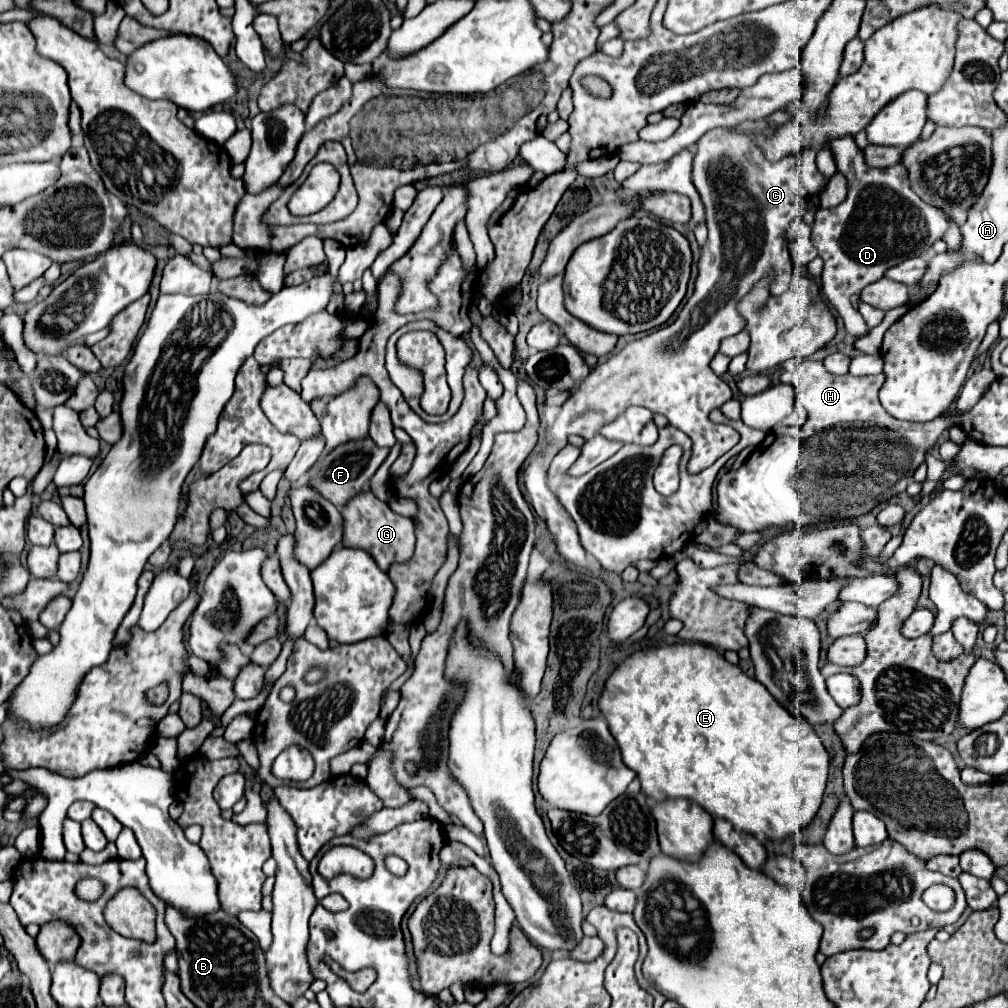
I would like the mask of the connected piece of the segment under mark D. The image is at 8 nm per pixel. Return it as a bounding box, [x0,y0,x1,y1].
[812,136,948,336]

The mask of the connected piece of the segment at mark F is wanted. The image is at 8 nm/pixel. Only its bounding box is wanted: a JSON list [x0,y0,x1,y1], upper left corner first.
[310,438,388,508]

